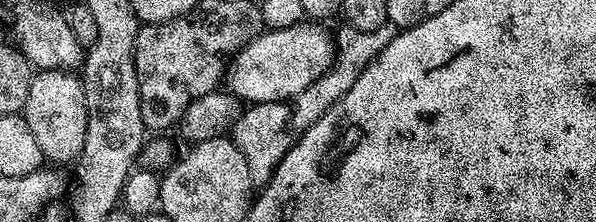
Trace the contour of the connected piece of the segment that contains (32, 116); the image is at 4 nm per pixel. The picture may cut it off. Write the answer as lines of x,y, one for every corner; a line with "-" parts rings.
41,71
33,74
22,114
26,125
30,125
34,138
38,140
38,149
42,149
49,164
75,164
86,141
88,120
84,84
79,74
72,71

